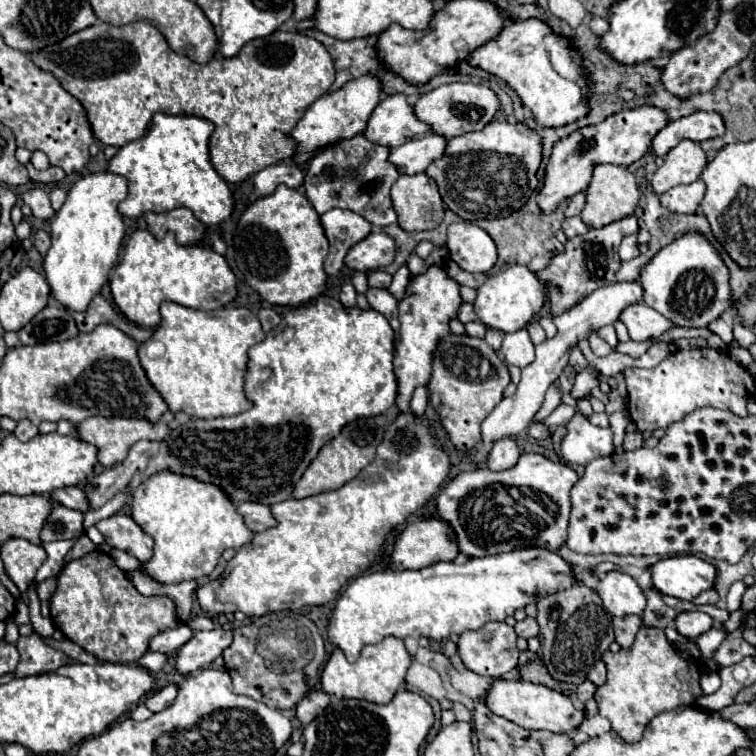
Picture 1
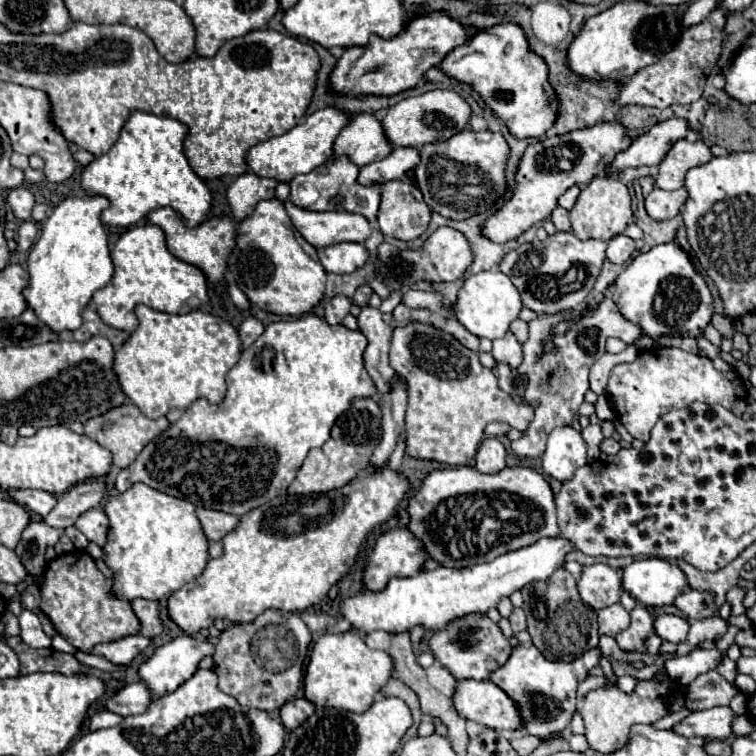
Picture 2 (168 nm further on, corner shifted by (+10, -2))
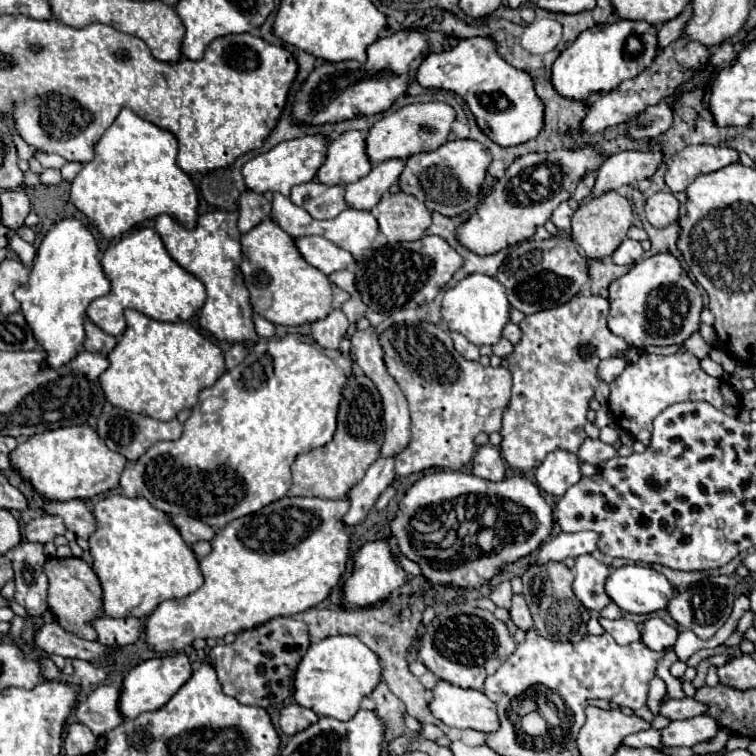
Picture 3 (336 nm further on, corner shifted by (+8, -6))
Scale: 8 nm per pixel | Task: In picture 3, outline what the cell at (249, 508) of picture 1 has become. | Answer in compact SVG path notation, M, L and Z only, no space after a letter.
M172 515L172 523L176 523L182 539L188 545L196 545L198 541L212 541L216 535L216 531L210 525L198 519L192 519L188 515Z

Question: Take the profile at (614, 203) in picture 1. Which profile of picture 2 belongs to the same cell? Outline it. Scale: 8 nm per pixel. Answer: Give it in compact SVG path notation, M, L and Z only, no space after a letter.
M598 175L592 179L590 185L580 193L574 209L570 211L570 223L572 223L572 233L578 239L602 239L610 241L612 237L624 233L628 221L632 217L632 207L630 207L630 193L624 183L620 183L614 177Z

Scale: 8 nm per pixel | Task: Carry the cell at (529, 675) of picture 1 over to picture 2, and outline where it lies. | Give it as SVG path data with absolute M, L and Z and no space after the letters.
M516 645L512 649L512 655L508 661L490 675L490 681L496 683L510 699L518 703L518 713L522 715L522 733L534 735L540 741L550 741L564 733L564 729L570 725L574 713L576 713L576 687L580 681L584 681L590 671L600 663L604 653L600 647L584 651L574 661L550 661L546 659L538 647L530 645Z

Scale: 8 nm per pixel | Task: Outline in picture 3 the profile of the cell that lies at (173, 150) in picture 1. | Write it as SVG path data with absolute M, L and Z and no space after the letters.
M122 109L118 119L112 123L112 127L102 135L100 143L96 145L96 157L84 165L84 169L76 175L70 189L70 199L96 227L98 231L112 239L120 237L132 227L140 225L146 219L154 219L162 213L172 215L182 227L194 229L198 219L198 191L192 183L192 179L176 165L176 153L178 153L178 141L176 137L156 127L154 123L138 117L130 109Z

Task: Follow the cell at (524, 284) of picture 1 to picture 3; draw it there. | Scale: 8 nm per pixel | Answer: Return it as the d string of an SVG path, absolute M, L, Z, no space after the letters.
M468 275L456 287L448 289L442 303L442 317L450 331L460 331L474 345L494 345L502 337L504 325L510 321L510 301L506 287L488 275Z

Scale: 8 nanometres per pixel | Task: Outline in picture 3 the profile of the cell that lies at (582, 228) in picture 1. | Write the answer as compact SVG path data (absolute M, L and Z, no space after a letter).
M564 201L564 203L560 203L560 205L554 209L554 213L552 213L552 223L554 223L558 229L570 233L570 219L572 219L572 215L574 215L574 209L568 205L568 201Z

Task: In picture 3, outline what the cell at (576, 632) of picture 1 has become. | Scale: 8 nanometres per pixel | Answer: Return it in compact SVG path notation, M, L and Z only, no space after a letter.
M548 563L548 567L530 567L522 575L524 581L524 599L530 607L534 629L540 637L546 637L554 643L558 641L582 641L588 635L586 623L590 621L588 609L576 599L572 591L574 575L564 563Z

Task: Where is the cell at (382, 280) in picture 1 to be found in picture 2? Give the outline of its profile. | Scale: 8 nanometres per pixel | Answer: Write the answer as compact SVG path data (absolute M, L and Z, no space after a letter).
M360 285L360 287L356 289L354 297L352 297L352 303L354 303L354 305L360 305L360 307L364 307L364 305L368 303L370 295L372 295L372 289L370 289L370 285Z

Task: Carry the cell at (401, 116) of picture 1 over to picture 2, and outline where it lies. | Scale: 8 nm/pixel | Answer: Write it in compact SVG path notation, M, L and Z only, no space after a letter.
M370 113L354 115L334 141L334 155L346 155L358 167L384 159L390 149L382 125Z

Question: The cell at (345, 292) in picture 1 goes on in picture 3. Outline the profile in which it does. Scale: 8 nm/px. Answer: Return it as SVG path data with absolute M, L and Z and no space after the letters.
M342 309L330 311L324 319L312 323L310 335L322 345L322 347L338 347L340 339L346 335L348 329L348 319Z

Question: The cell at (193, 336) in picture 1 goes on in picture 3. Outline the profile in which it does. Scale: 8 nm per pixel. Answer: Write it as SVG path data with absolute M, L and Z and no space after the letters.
M128 309L128 327L122 343L114 347L110 367L100 375L100 383L108 401L124 411L148 415L158 421L170 421L178 411L192 409L198 403L198 393L212 387L226 371L224 353L218 343L200 333L192 323L162 323Z

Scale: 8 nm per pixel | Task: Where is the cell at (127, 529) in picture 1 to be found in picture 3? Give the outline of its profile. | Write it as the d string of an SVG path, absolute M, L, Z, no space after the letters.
M34 495L34 499L38 501L38 505L48 511L50 515L58 515L64 519L66 527L76 533L82 539L90 539L90 535L98 529L96 517L94 513L86 507L84 501L80 499L72 499L72 501L44 501L38 495Z

